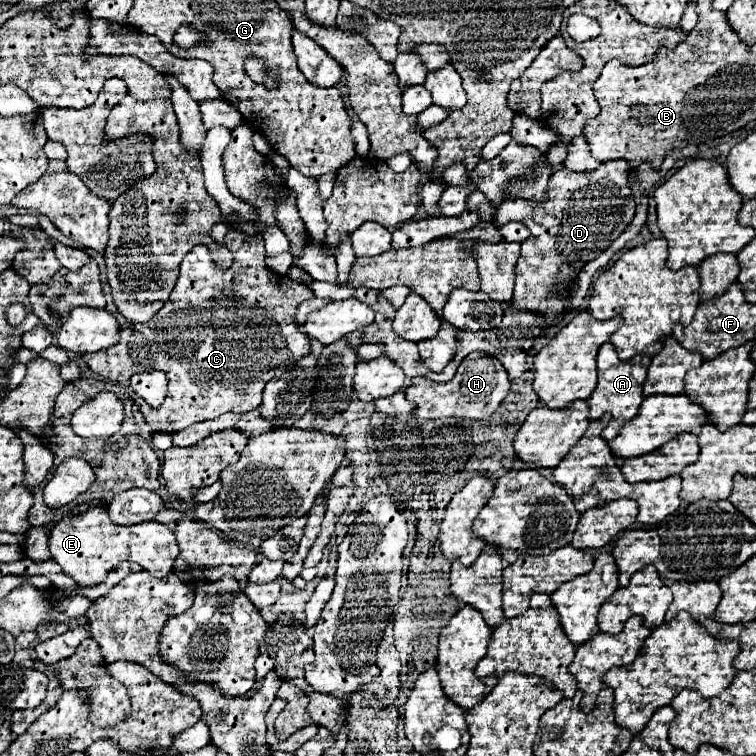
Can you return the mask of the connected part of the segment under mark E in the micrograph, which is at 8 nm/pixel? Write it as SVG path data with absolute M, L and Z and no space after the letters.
M89 508L87 512L71 520L62 520L54 526L49 534L51 558L63 568L65 576L75 580L79 588L91 588L101 584L107 578L109 570L117 568L125 560L139 564L155 578L165 578L173 570L173 562L179 554L177 540L165 524L157 520L131 526L113 524L105 508Z

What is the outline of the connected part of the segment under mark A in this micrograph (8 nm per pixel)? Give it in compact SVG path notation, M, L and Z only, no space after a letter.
M605 342L601 348L599 348L599 354L597 354L597 372L599 372L599 382L597 382L597 388L593 390L591 398L587 400L589 402L589 418L595 420L595 418L601 418L603 412L609 412L613 418L611 422L605 426L605 430L601 432L601 436L611 442L619 430L631 420L637 416L639 412L639 406L643 402L643 382L645 382L645 376L647 376L647 368L649 368L649 362L651 362L651 356L647 354L639 354L639 356L633 356L631 360L625 360L621 362L617 352L615 352L615 346L611 342Z

